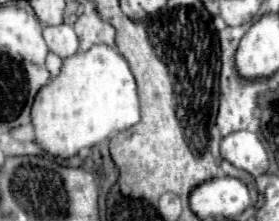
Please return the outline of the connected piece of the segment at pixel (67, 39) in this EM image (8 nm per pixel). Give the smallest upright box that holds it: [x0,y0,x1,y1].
[42,24,78,58]

